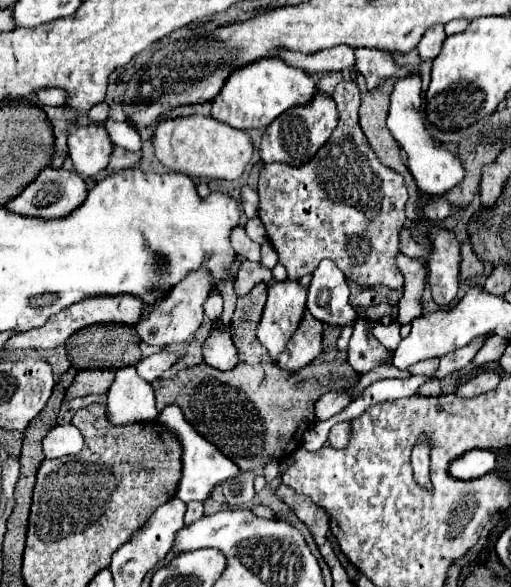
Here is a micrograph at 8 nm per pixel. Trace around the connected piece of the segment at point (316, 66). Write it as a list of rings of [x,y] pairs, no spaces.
[[[338,45],[336,49],[326,49],[324,53],[314,53],[312,57],[300,57],[300,53],[280,53],[280,57],[306,73],[324,73],[324,71],[344,71],[356,65],[354,49]]]

